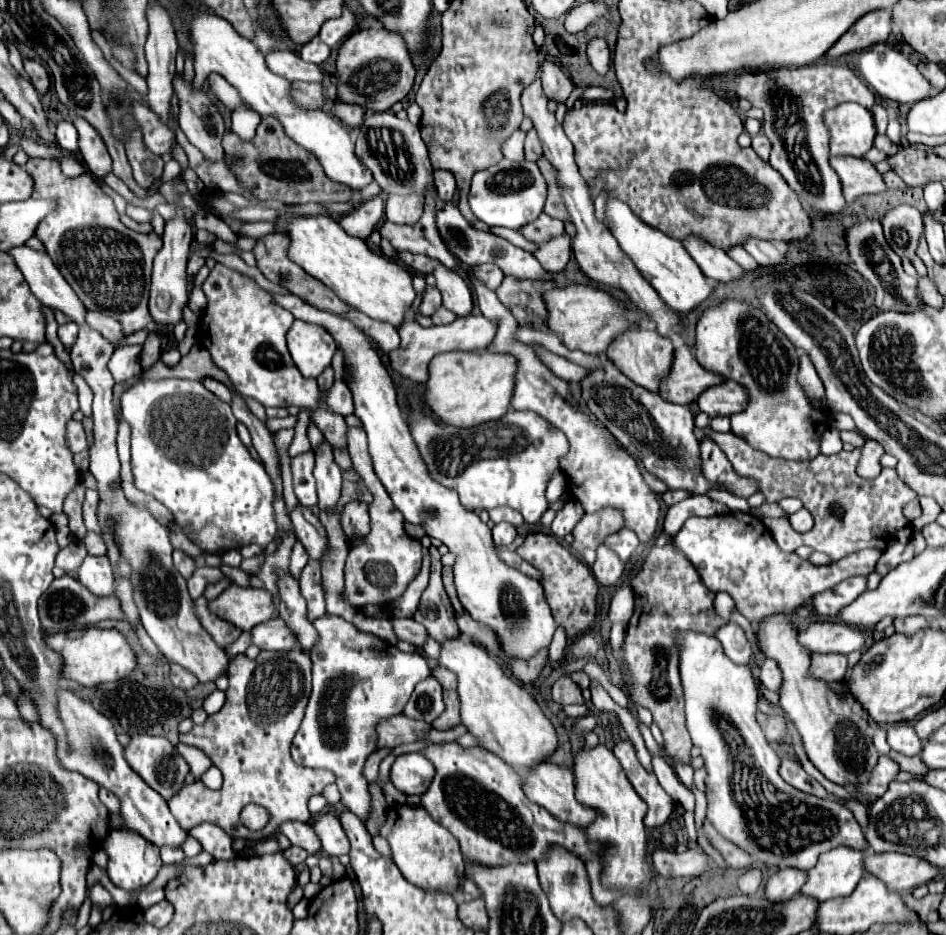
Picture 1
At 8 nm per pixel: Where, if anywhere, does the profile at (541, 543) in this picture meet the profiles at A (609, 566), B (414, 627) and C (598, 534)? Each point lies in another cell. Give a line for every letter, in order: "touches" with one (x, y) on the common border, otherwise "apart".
A: touches (595, 578)
B: apart
C: touches (574, 552)

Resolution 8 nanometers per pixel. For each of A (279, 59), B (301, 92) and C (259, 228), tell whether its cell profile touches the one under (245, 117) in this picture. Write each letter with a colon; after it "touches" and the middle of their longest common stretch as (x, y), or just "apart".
A: apart
B: apart
C: apart

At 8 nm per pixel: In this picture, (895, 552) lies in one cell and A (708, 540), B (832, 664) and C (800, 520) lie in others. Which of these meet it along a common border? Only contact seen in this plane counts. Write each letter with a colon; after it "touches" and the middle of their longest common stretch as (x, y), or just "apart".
A: touches (877, 561)
B: apart
C: apart

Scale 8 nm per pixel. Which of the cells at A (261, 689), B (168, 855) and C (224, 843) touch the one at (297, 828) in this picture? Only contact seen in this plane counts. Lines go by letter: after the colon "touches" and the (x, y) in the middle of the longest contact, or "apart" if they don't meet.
A: touches (291, 820)
B: apart
C: apart

